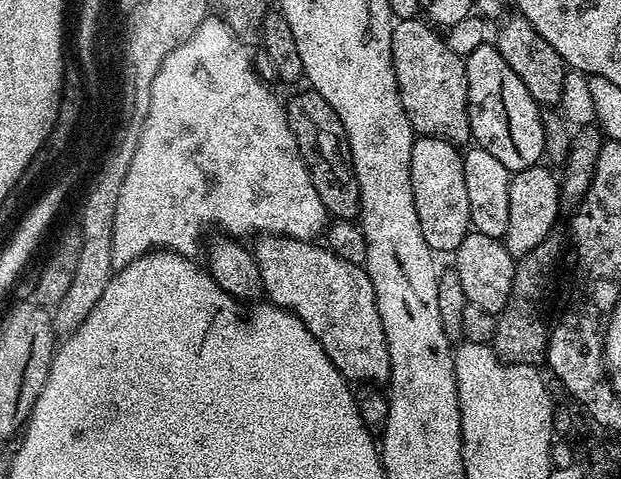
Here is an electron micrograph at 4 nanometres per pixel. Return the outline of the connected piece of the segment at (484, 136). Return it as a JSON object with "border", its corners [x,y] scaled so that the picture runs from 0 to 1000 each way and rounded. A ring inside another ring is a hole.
{"border":[[[779,92],[749,121],[752,140],[752,240],[758,288],[770,311],[791,319],[824,359],[863,344],[876,328],[870,215],[839,175],[839,159],[813,134],[795,92]]]}

